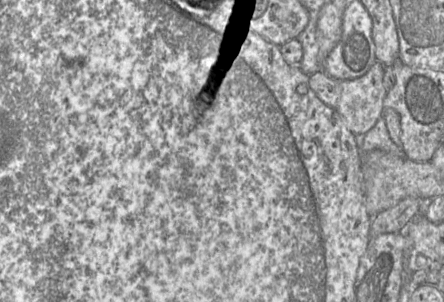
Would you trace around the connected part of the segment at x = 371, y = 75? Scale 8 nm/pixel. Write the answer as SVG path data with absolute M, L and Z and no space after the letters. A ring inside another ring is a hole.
M377 61L365 75L339 81L336 111L357 137L371 130L383 115L388 92L383 84L384 73L385 66Z

